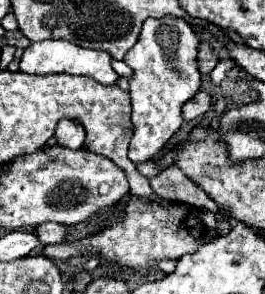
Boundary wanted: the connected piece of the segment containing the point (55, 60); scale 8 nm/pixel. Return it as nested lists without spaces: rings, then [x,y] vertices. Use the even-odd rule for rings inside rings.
[[[44,40],[44,42],[34,42],[30,44],[22,58],[20,58],[20,70],[26,74],[36,74],[36,76],[44,76],[44,74],[76,74],[76,76],[88,76],[94,78],[100,84],[106,86],[116,86],[118,84],[118,74],[112,70],[110,66],[112,56],[104,50],[90,50],[90,48],[78,48],[66,40]]]

